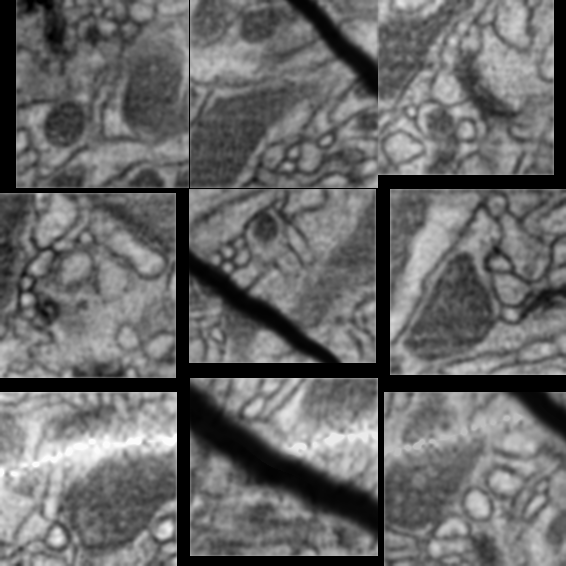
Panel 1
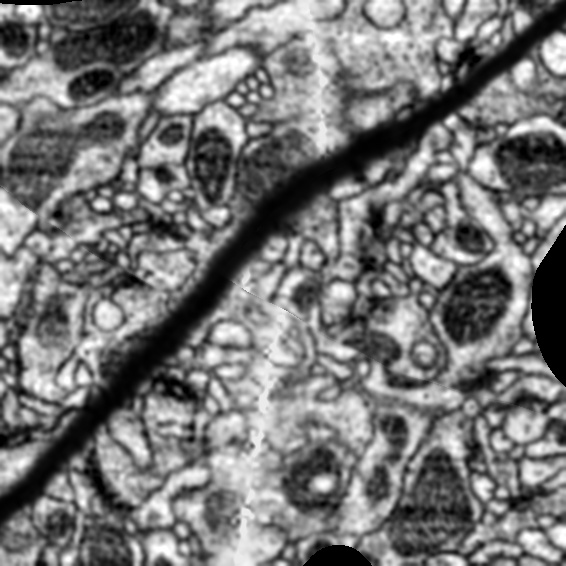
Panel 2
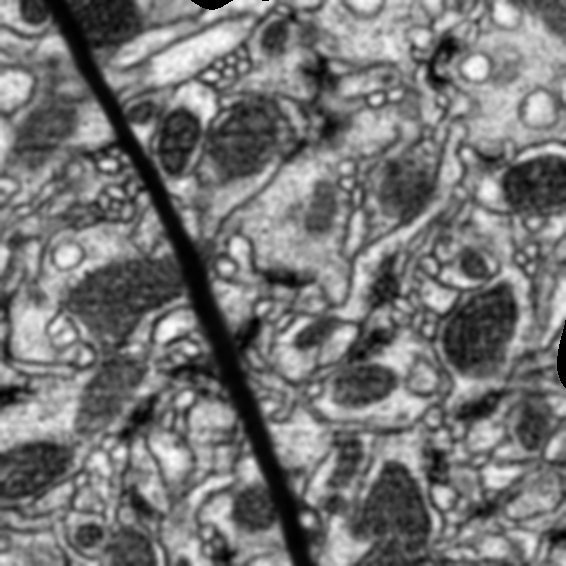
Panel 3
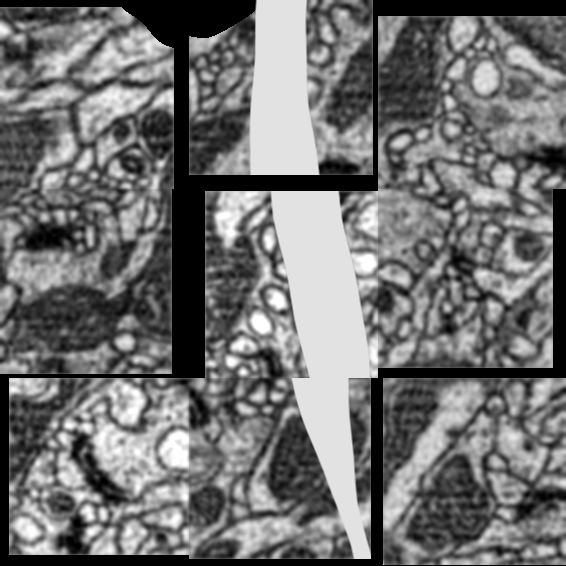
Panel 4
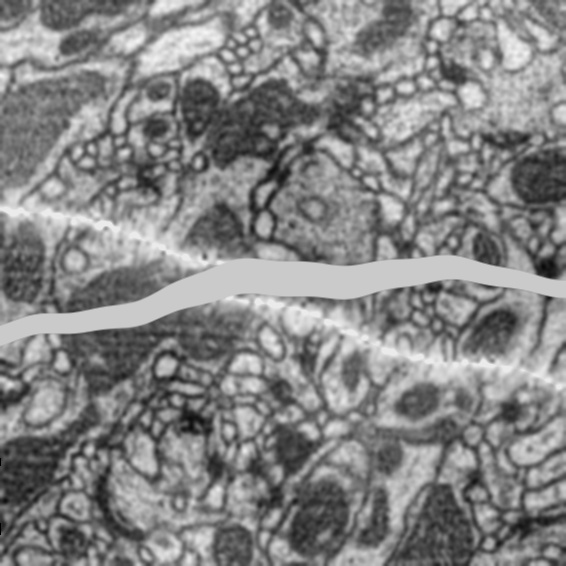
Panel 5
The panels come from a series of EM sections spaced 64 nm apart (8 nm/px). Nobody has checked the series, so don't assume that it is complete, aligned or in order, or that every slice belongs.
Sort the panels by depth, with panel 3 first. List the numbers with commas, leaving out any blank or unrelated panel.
3, 2, 5, 1, 4

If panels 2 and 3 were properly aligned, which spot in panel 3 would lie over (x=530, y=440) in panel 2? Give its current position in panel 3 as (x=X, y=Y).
(x=496, y=445)

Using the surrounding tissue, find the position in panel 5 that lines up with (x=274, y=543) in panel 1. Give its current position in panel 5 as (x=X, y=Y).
(x=436, y=425)

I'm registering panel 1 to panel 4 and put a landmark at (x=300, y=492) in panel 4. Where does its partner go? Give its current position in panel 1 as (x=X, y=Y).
(x=150, y=116)

